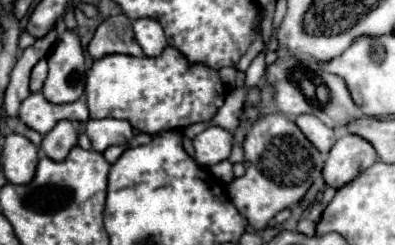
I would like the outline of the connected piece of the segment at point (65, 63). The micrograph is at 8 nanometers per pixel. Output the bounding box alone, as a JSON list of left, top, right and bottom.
[44,29,86,103]

